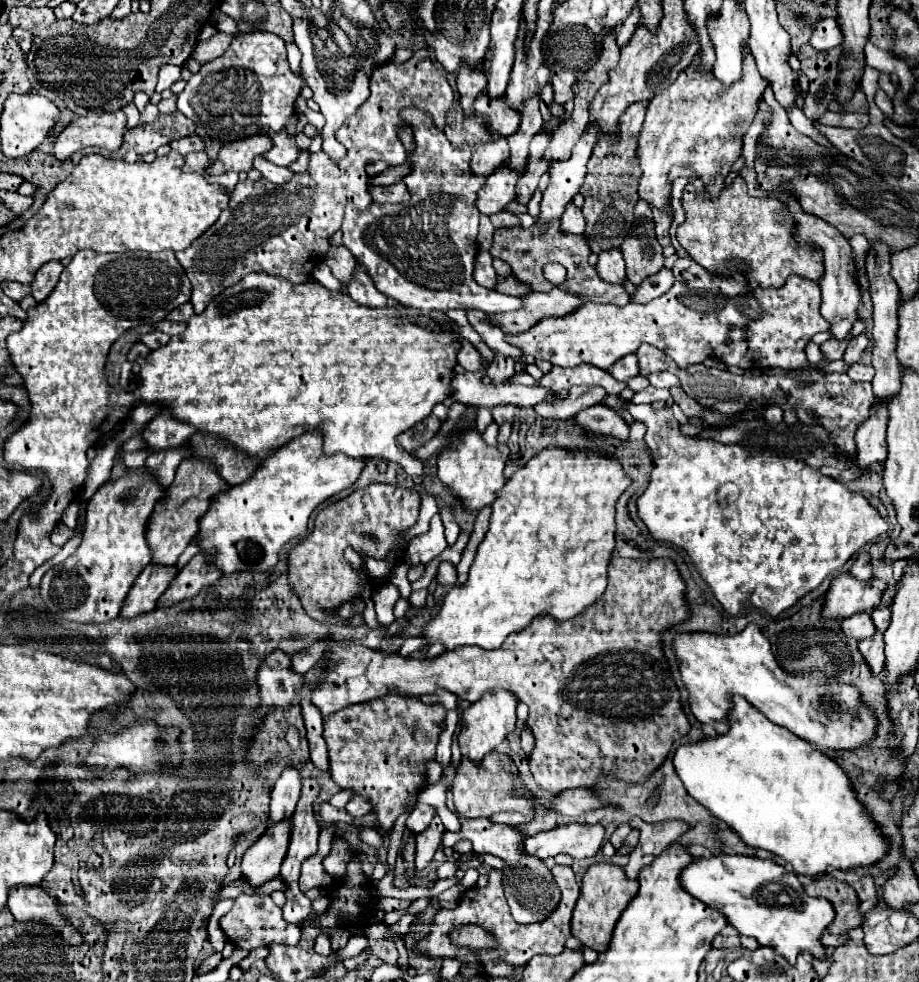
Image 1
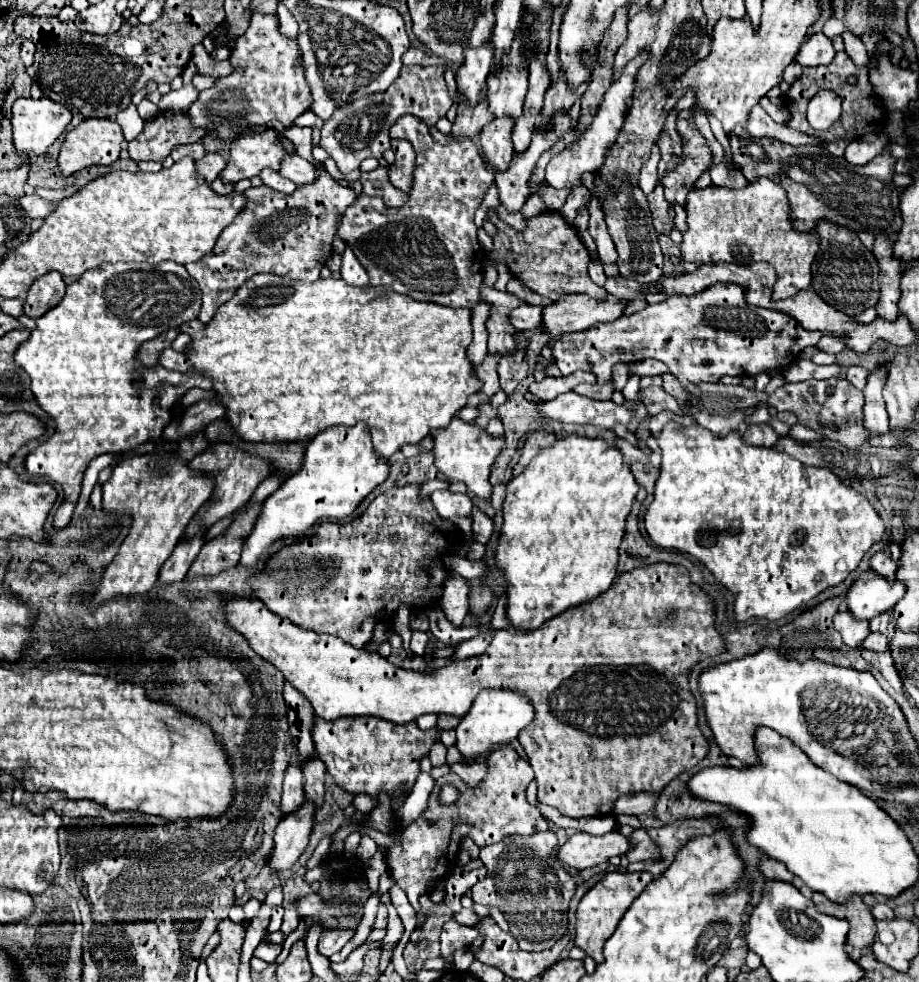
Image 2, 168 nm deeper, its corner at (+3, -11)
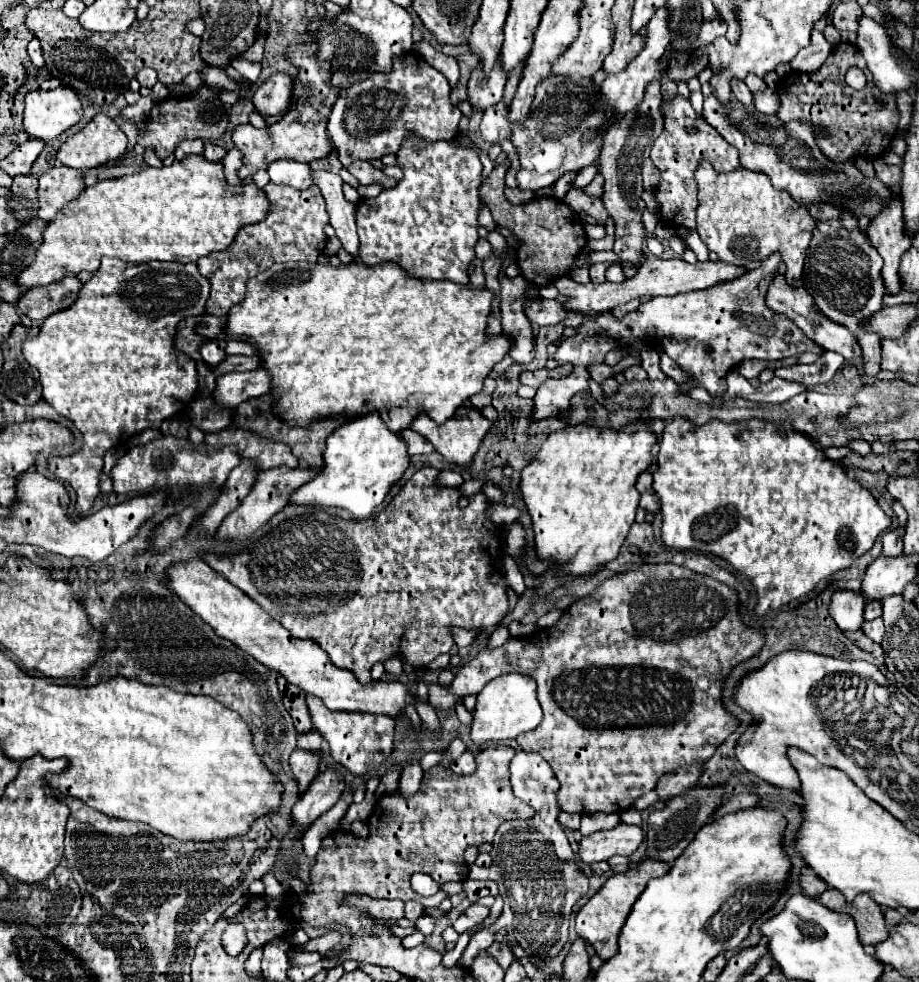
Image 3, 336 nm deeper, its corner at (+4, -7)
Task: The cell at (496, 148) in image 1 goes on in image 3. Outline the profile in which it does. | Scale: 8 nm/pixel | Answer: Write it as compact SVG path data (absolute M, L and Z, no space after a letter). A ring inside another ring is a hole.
M515 69L513 73L509 73L501 103L497 103L495 107L489 107L483 113L483 119L481 119L481 125L479 125L483 139L487 139L489 143L495 143L495 145L501 145L501 149L507 153L511 167L509 167L505 181L507 181L509 187L517 185L515 173L519 171L519 161L517 161L517 151L511 143L511 123L509 123L507 115L509 115L509 103L513 101L513 95L517 91L519 81L521 81L521 69Z

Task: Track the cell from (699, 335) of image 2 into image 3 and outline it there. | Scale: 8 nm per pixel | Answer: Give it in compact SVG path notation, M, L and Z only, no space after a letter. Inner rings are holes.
M773 253L769 255L761 267L747 271L745 275L727 281L727 283L719 283L715 287L709 289L701 289L701 291L691 291L689 295L675 295L675 297L653 297L647 303L643 303L635 313L625 315L623 319L617 319L613 313L601 313L595 319L585 319L583 325L577 327L577 333L563 339L553 355L553 359L557 361L557 365L565 365L565 363L573 363L573 365L599 365L605 363L605 355L609 351L613 351L615 347L637 347L637 345L649 345L653 349L663 349L681 369L685 369L685 375L689 379L689 387L703 387L709 391L709 395L723 395L725 387L725 375L739 365L745 359L765 359L765 361L773 361L773 359L783 359L789 355L799 355L805 351L811 353L823 353L823 349L813 343L807 335L803 335L803 331L789 321L785 315L773 313L771 309L767 309L763 305L765 299L765 291L777 271L779 265L779 255Z

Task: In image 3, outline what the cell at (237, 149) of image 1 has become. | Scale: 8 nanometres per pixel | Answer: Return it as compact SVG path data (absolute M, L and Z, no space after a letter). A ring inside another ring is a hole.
M289 111L283 115L281 121L265 127L255 129L253 125L239 125L233 129L233 143L243 153L243 165L239 169L239 179L245 179L269 163L285 159L285 161L301 161L309 163L313 159L323 159L331 149L331 139L327 135L327 117L329 111Z

